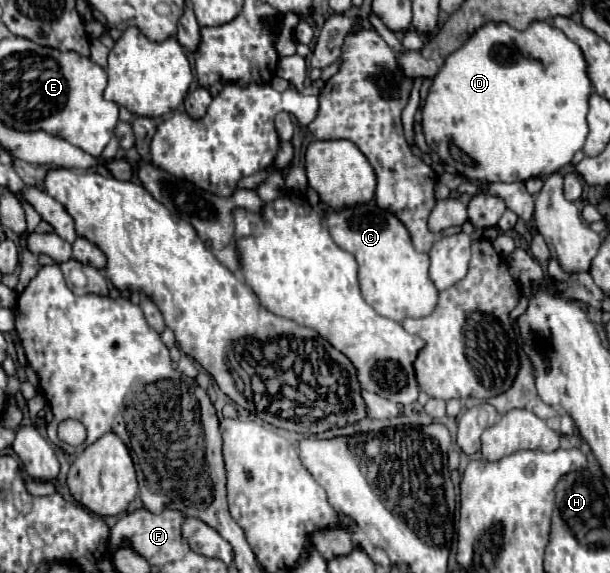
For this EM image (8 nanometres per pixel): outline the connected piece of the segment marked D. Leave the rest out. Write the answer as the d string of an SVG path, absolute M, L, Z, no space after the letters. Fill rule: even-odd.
M489 22L481 26L459 50L447 56L429 88L421 120L427 146L437 152L443 162L455 166L457 172L461 172L461 176L467 180L525 182L531 176L549 176L569 164L573 154L583 148L587 138L589 130L585 116L587 100L593 88L587 76L587 62L581 48L547 22L533 22L527 28L527 44L523 34L525 32L519 32L505 22ZM529 38L537 42L535 48L531 44L531 50ZM543 40L549 40L549 46L545 46L547 50L543 62L539 62L543 54L539 42Z

